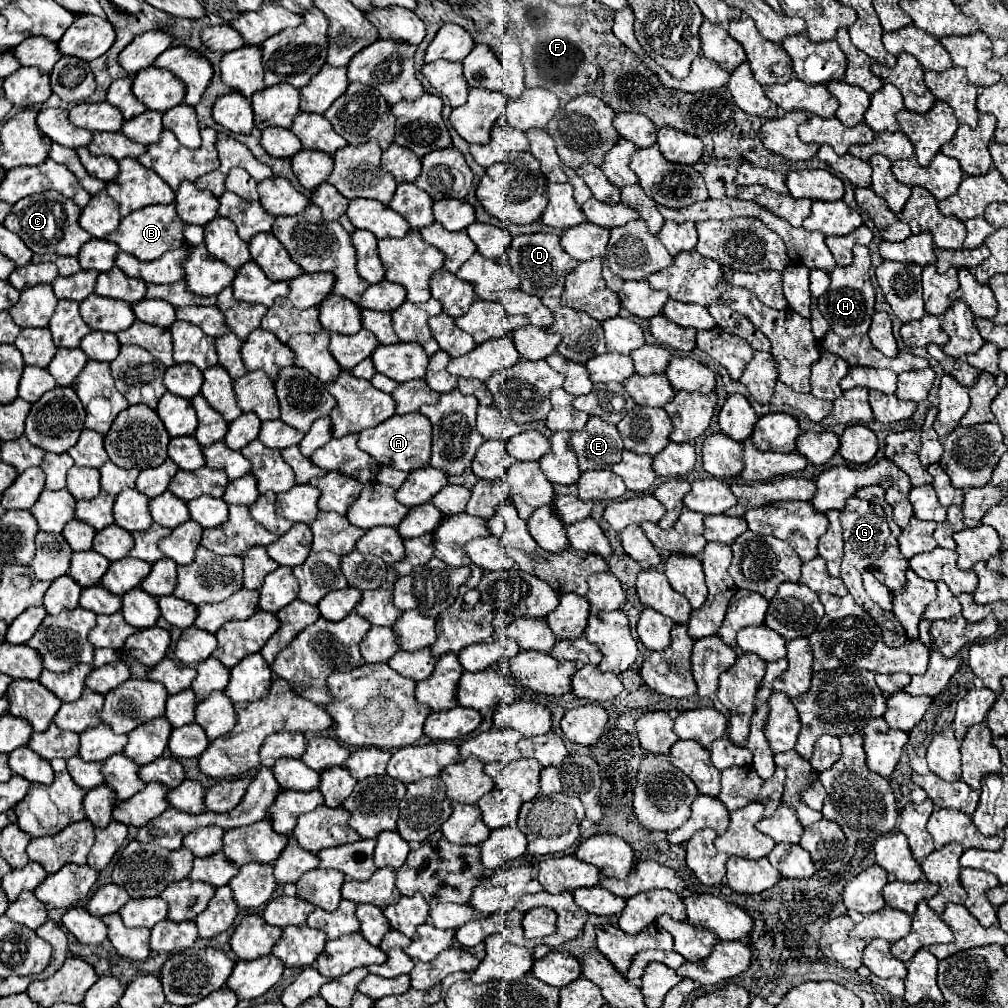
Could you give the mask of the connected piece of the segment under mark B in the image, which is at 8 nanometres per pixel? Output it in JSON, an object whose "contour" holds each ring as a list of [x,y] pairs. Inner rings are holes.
{"contour":[[[148,205],[122,217],[118,229],[108,233],[106,239],[116,243],[124,253],[130,253],[142,261],[154,261],[162,257],[162,253],[170,249],[180,249],[184,245],[184,229],[186,223],[176,215],[174,205]]]}

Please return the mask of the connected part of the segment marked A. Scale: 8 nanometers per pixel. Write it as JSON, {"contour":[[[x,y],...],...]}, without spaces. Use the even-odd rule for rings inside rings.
{"contour":[[[408,413],[408,415],[392,415],[384,423],[364,429],[358,439],[358,447],[370,453],[378,463],[396,467],[400,471],[414,471],[420,469],[428,463],[430,459],[430,437],[432,437],[432,427],[428,417],[422,413]]]}

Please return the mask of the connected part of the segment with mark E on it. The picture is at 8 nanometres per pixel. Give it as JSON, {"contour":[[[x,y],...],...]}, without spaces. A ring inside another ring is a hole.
{"contour":[[[590,417],[582,431],[572,433],[572,447],[578,455],[580,471],[610,469],[624,451],[618,429],[598,417]]]}

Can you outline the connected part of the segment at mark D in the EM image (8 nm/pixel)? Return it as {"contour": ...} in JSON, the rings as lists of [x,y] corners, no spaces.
{"contour":[[[534,233],[534,235],[518,235],[512,239],[512,245],[506,249],[506,257],[514,273],[520,277],[520,289],[524,293],[544,297],[560,297],[564,289],[564,279],[570,271],[578,267],[578,261],[572,259],[560,245],[560,237],[556,233]]]}

